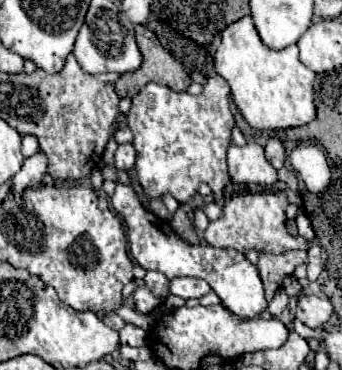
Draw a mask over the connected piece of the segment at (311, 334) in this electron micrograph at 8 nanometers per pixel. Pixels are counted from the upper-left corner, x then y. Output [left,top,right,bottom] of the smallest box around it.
[291,318,322,340]

